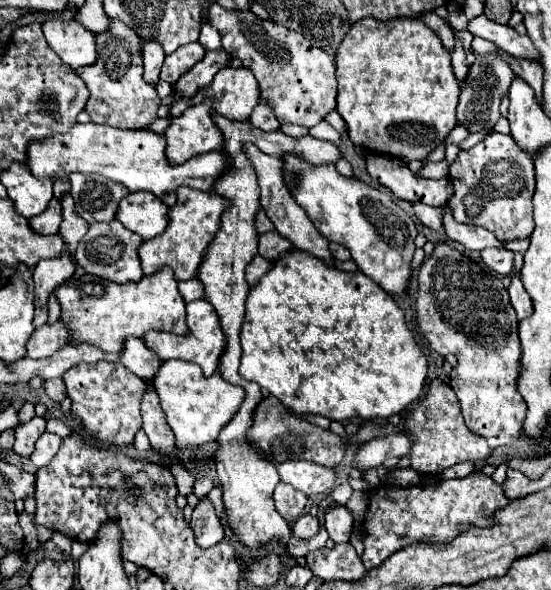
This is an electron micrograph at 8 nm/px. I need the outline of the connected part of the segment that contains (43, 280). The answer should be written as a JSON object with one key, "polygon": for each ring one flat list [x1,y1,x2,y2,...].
{"polygon":[[68,247,60,253,58,259,42,259,34,267,34,305,36,305,36,315,34,315,34,327,42,327,48,319,48,295,52,293,54,287,62,285,66,279,70,279,76,271,76,265,70,257]]}

